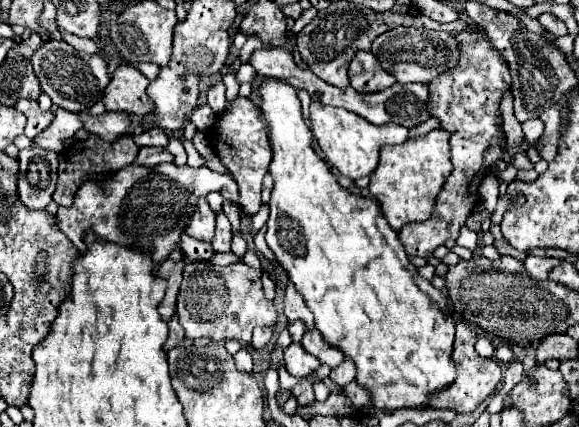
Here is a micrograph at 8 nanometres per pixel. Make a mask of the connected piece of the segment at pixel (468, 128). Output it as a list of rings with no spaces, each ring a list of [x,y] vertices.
[[[468,24],[470,30],[454,30],[452,38],[458,42],[458,66],[442,72],[442,76],[434,78],[428,84],[428,92],[430,92],[430,100],[428,100],[428,108],[430,108],[430,116],[438,118],[440,128],[450,132],[450,155],[454,172],[450,174],[450,178],[446,180],[442,192],[436,198],[436,208],[432,212],[432,216],[424,222],[412,222],[406,224],[400,230],[400,240],[406,246],[406,252],[412,256],[422,256],[422,258],[432,258],[434,250],[438,246],[442,246],[446,240],[456,240],[460,236],[460,228],[464,226],[466,218],[472,214],[474,206],[478,204],[480,196],[478,190],[482,186],[484,176],[488,174],[488,166],[484,166],[484,152],[492,146],[502,146],[506,142],[506,134],[502,130],[502,110],[500,110],[500,102],[506,94],[510,94],[510,72],[506,68],[506,60],[502,60],[502,54],[490,44],[490,38],[486,36],[486,32],[482,32],[480,26],[476,24]]]

